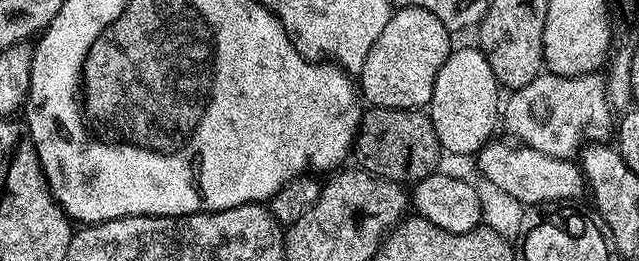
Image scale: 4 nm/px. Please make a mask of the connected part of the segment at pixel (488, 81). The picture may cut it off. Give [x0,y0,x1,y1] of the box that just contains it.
[427,47,501,157]

